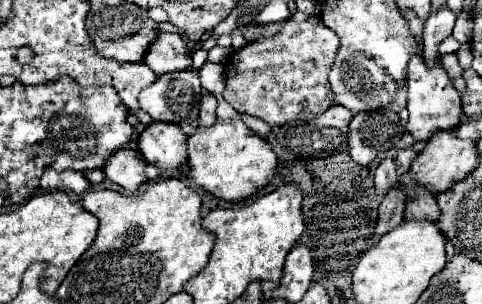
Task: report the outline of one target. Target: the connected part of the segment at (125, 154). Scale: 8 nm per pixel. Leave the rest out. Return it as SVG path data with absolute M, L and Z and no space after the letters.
M119 148L107 158L103 172L107 180L123 186L127 192L137 192L137 188L147 180L143 168L145 160L137 150Z

